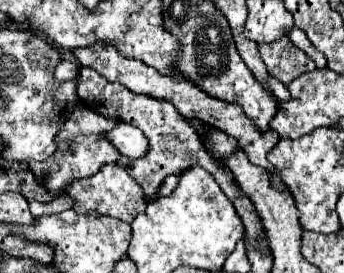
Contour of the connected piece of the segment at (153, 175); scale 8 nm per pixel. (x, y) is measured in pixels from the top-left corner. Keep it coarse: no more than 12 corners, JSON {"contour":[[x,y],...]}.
{"contour":[[83,67],[77,95],[139,127],[147,155],[117,165],[159,199],[167,175],[203,165],[249,239],[263,235],[249,197],[171,103]]}

